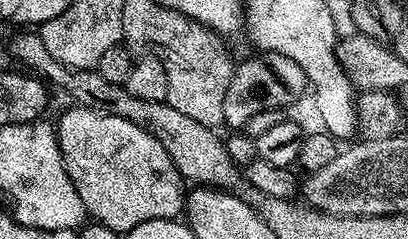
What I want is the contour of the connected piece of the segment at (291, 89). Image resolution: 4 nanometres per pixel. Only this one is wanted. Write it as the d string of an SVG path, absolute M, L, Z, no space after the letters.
M259 52L254 55L235 64L229 90L225 90L223 124L231 127L231 130L246 129L246 124L254 116L259 116L262 112L275 112L278 108L287 108L309 92L305 70L301 70L301 66L293 62L293 58L285 58L285 54L276 52Z

